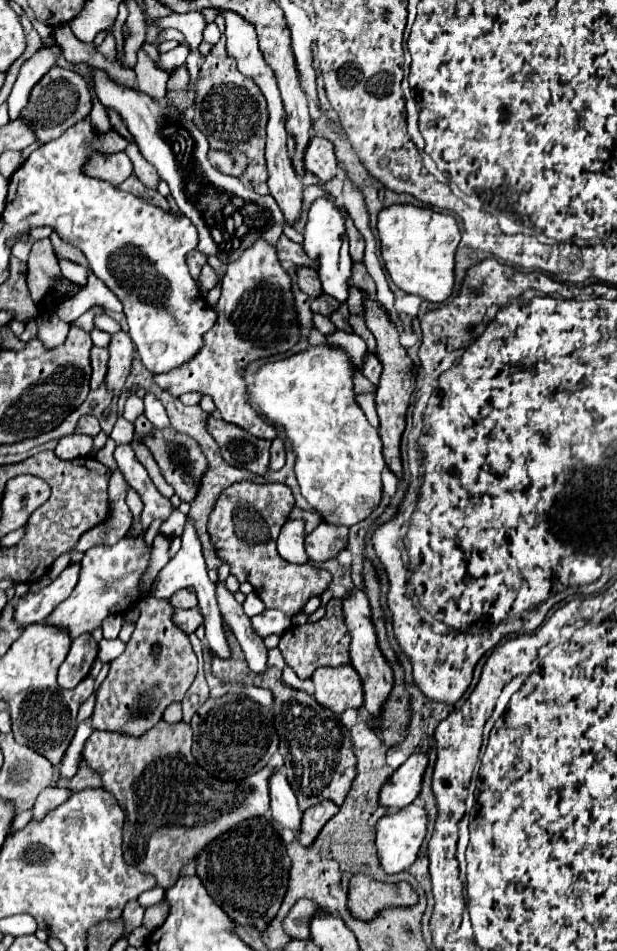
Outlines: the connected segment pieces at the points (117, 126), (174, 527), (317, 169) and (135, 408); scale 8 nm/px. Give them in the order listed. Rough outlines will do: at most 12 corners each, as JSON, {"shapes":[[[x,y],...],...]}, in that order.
{"shapes":[[[107,110],[111,128],[127,138],[129,142],[133,136],[125,128],[121,116],[117,116],[117,112]],[[175,509],[159,533],[181,536],[187,516]],[[311,138],[305,170],[327,184],[337,176],[335,148]],[[131,394],[123,418],[135,422],[143,414],[143,400]]]}

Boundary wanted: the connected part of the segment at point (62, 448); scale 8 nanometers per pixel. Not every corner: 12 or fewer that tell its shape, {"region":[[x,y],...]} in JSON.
{"region":[[61,438],[53,452],[61,460],[87,456],[93,438]]}

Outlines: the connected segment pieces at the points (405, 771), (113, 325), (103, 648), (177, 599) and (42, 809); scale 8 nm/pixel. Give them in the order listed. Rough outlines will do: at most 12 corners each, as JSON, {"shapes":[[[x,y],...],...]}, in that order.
{"shapes":[[[415,752],[381,790],[381,806],[401,810],[421,794],[429,756]],[[107,314],[97,316],[95,326],[99,330],[119,332],[119,322],[109,318]],[[119,638],[101,640],[97,658],[105,662],[123,654]],[[177,591],[169,602],[175,608],[198,605],[195,592]],[[45,788],[39,794],[31,818],[43,820],[59,804],[63,804],[71,790]]]}

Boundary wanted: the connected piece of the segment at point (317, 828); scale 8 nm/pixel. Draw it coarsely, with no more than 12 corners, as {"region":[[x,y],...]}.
{"region":[[321,802],[303,814],[299,842],[313,844],[317,832],[337,814],[333,802]]}

